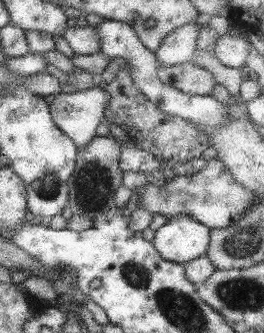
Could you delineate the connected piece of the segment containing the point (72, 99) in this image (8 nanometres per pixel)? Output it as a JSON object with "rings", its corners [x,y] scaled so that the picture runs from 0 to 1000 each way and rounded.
{"rings":[[[371,255],[273,279],[220,279],[193,306],[193,345],[208,372],[288,435],[314,441],[360,411],[364,381],[394,360],[390,336],[405,327],[417,285]]]}

